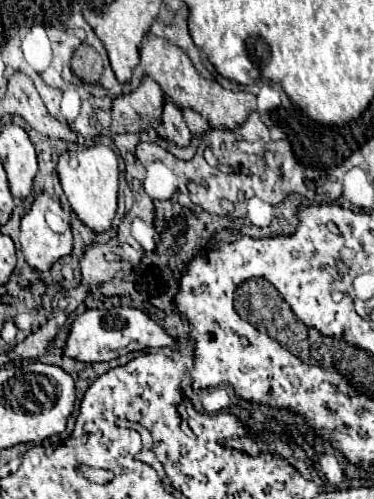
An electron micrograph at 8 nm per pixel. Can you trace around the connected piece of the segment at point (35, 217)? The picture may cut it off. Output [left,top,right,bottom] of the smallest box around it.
[21,190,73,270]

